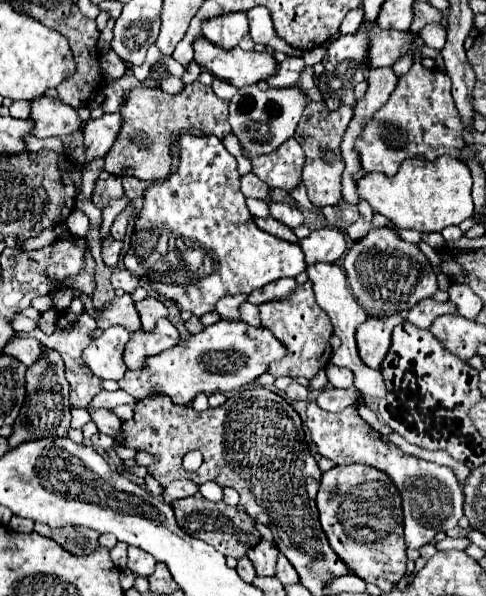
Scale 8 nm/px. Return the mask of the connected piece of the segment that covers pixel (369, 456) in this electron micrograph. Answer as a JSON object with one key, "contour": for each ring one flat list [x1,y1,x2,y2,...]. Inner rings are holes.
{"contour":[[316,402,308,404,308,430,310,440,316,444,318,454,334,460,334,464,368,464,374,468,384,470,398,486,402,494,402,508,404,508,404,538,408,548,418,550,420,546,432,542,438,532,452,530,458,520,462,518,462,504,464,494,454,476,454,472,446,466,420,460,416,456,408,456,402,452,390,450,384,442,372,438,368,434,368,424,358,416,354,406,348,406,342,412,324,412]]}

